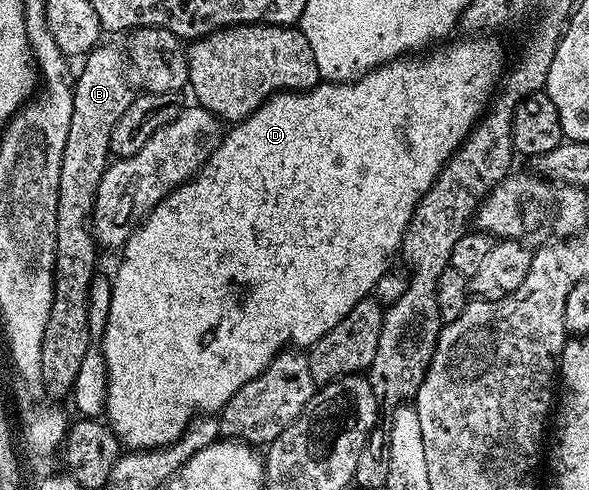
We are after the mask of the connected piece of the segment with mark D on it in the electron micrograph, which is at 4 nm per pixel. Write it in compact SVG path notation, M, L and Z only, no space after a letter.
M462 36L459 42L450 42L447 46L435 45L431 54L427 52L419 53L417 56L403 56L395 58L392 62L383 62L382 65L374 67L368 74L362 75L361 78L355 78L353 82L328 82L319 81L317 86L313 86L311 90L287 90L285 92L275 92L265 102L260 104L260 108L253 110L243 122L235 122L223 133L222 141L218 147L212 152L212 156L202 165L201 170L186 182L183 186L178 186L164 200L160 200L160 204L156 204L156 208L150 211L145 218L142 219L141 226L138 226L132 232L132 236L126 241L126 245L121 247L122 263L118 266L118 271L114 274L114 282L109 283L112 292L112 304L106 310L106 322L101 327L102 339L100 345L102 347L104 364L107 366L107 396L104 411L105 421L111 430L117 436L119 443L127 451L131 450L155 450L158 446L169 446L170 443L178 441L185 430L190 428L191 422L196 416L214 416L221 411L224 404L228 404L228 400L232 396L236 396L236 392L240 388L244 388L244 384L248 384L248 380L252 380L256 376L260 376L260 372L264 372L264 368L274 359L277 354L283 350L290 348L309 348L322 339L328 332L332 332L332 328L336 328L336 324L340 324L340 320L344 320L344 316L348 316L348 312L352 312L352 308L356 308L356 304L360 304L365 298L371 297L374 292L380 276L392 266L396 255L399 253L402 238L406 234L406 229L410 223L412 212L416 208L416 204L424 196L424 192L428 192L428 188L432 188L432 184L436 180L436 176L440 176L440 172L444 168L444 164L454 153L460 148L460 144L470 135L470 129L482 119L482 115L486 113L495 93L496 87L499 85L500 79L503 77L504 71L508 66L508 58L506 62L506 54L502 51L502 46L497 42L494 36Z

